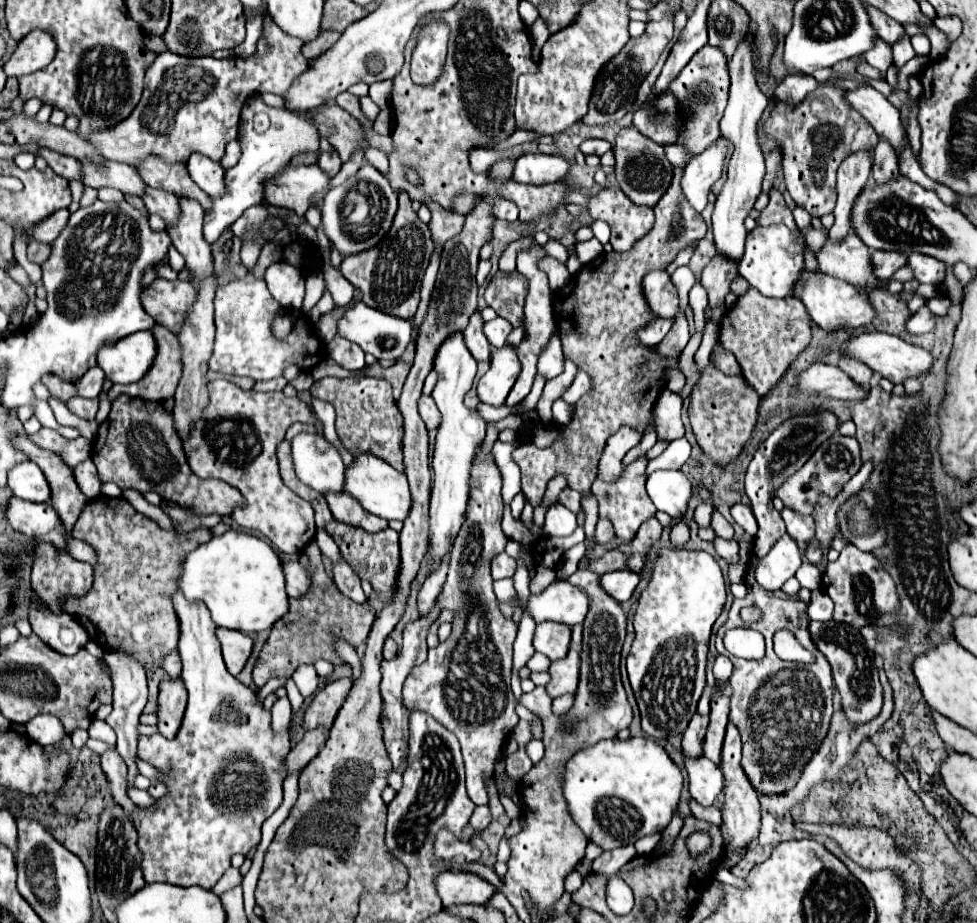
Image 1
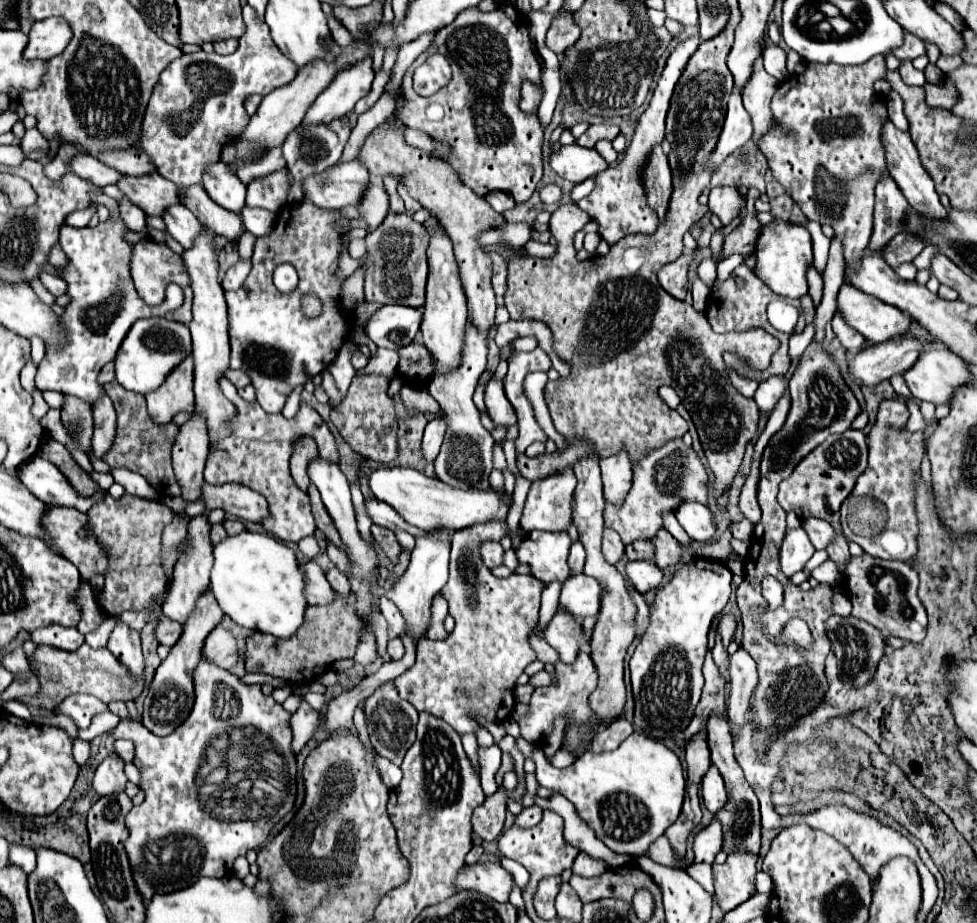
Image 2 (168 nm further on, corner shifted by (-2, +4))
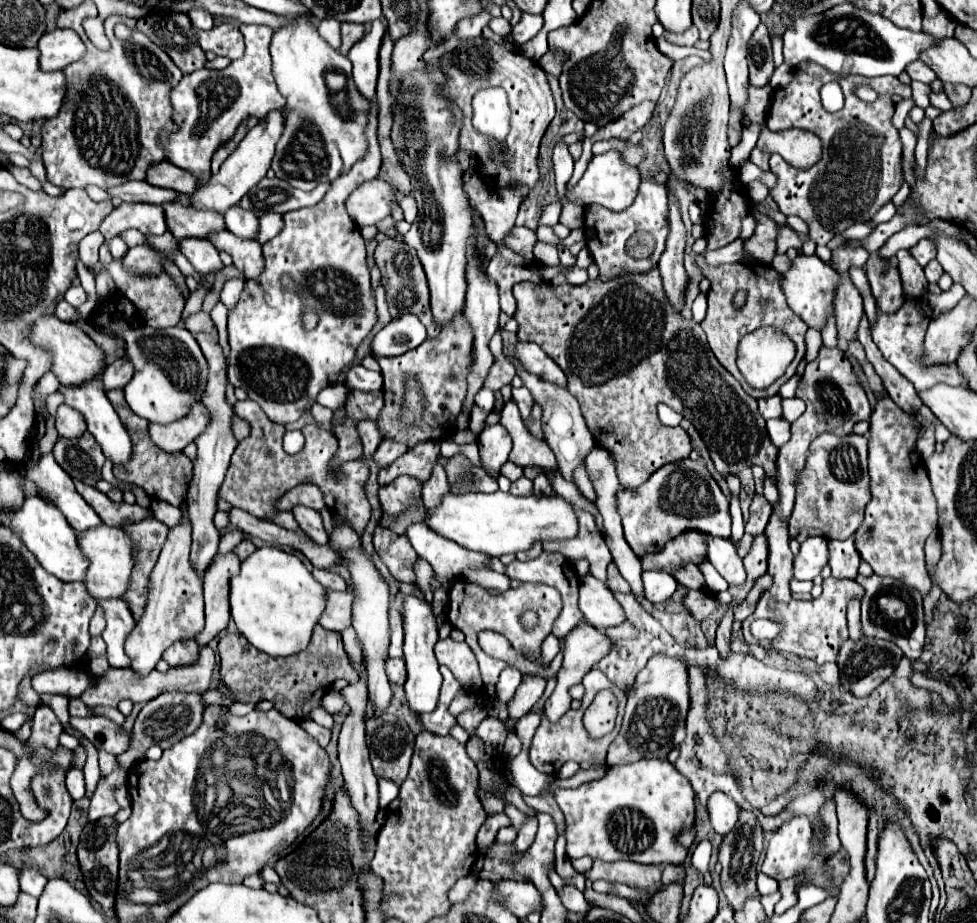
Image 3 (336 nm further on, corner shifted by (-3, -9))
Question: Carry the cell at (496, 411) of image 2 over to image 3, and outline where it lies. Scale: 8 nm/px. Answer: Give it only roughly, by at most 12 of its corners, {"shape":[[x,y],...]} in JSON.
{"shape":[[501,424],[479,436],[485,468],[499,470],[511,452],[511,436]]}

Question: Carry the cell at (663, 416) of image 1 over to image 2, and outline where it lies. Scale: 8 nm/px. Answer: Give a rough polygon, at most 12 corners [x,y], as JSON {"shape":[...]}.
{"shape":[[678,437],[634,467],[606,527],[652,539],[662,513],[708,505],[708,473]]}

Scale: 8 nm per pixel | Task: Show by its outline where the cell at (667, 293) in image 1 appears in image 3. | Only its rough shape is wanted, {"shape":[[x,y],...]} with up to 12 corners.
{"shape":[[735,240],[719,250],[707,252],[707,264],[739,262],[743,240]]}

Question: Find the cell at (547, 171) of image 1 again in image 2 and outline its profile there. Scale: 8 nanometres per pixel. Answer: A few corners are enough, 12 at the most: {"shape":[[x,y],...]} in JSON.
{"shape":[[568,145],[552,153],[562,179],[582,183],[608,169],[596,149]]}

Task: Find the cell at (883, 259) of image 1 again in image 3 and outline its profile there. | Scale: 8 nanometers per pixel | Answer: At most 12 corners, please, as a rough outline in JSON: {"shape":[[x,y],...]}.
{"shape":[[923,238],[909,254],[919,266],[935,258],[935,244]]}

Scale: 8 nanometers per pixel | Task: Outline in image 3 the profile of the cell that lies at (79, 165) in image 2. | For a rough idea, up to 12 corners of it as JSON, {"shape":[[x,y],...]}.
{"shape":[[129,180],[107,188],[123,202],[163,204],[177,200],[173,190]]}

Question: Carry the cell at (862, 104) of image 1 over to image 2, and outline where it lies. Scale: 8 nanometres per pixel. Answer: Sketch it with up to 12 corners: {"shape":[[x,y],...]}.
{"shape":[[884,125],[890,177],[908,205],[948,219],[910,133]]}

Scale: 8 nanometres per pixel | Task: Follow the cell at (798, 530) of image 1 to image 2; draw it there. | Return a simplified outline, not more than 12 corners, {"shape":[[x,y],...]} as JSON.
{"shape":[[804,519],[802,527],[816,549],[826,549],[838,535],[822,519]]}

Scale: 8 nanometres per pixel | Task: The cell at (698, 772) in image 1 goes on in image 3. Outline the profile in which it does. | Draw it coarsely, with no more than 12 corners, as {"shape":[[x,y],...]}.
{"shape":[[723,792],[707,800],[711,826],[725,836],[739,814],[735,800]]}

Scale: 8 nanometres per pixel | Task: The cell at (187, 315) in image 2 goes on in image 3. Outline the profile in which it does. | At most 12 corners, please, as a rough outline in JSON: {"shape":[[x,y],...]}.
{"shape":[[207,312],[183,318],[189,332],[213,332],[215,324]]}

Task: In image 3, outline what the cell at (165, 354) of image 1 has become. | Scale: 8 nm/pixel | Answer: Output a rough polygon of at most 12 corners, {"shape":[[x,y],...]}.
{"shape":[[201,402],[183,420],[149,424],[151,440],[181,452],[209,424]]}

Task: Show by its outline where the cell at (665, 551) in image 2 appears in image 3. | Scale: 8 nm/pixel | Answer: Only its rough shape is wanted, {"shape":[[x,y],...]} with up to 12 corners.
{"shape":[[695,564],[679,568],[673,578],[685,588],[705,588],[705,578]]}

